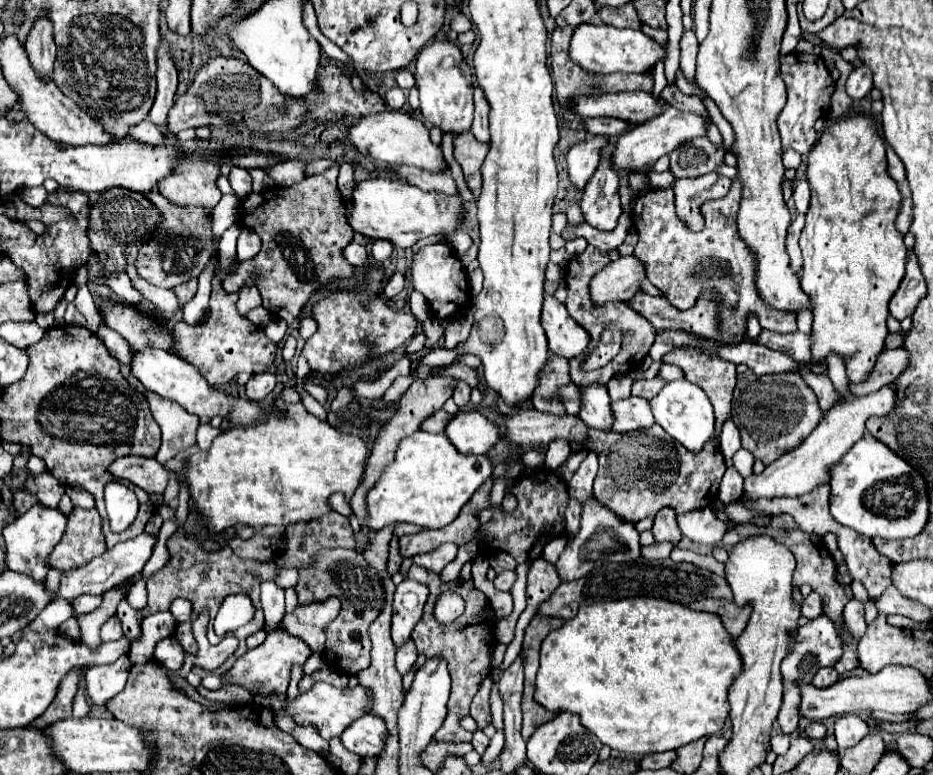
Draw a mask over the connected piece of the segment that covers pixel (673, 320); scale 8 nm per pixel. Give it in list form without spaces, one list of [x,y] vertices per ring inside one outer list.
[[[642,291],[630,301],[626,301],[634,311],[642,313],[652,327],[658,331],[686,331],[702,337],[718,337],[720,317],[714,301],[708,299],[710,293],[702,293],[698,303],[690,311],[678,311],[664,297],[650,297]]]

